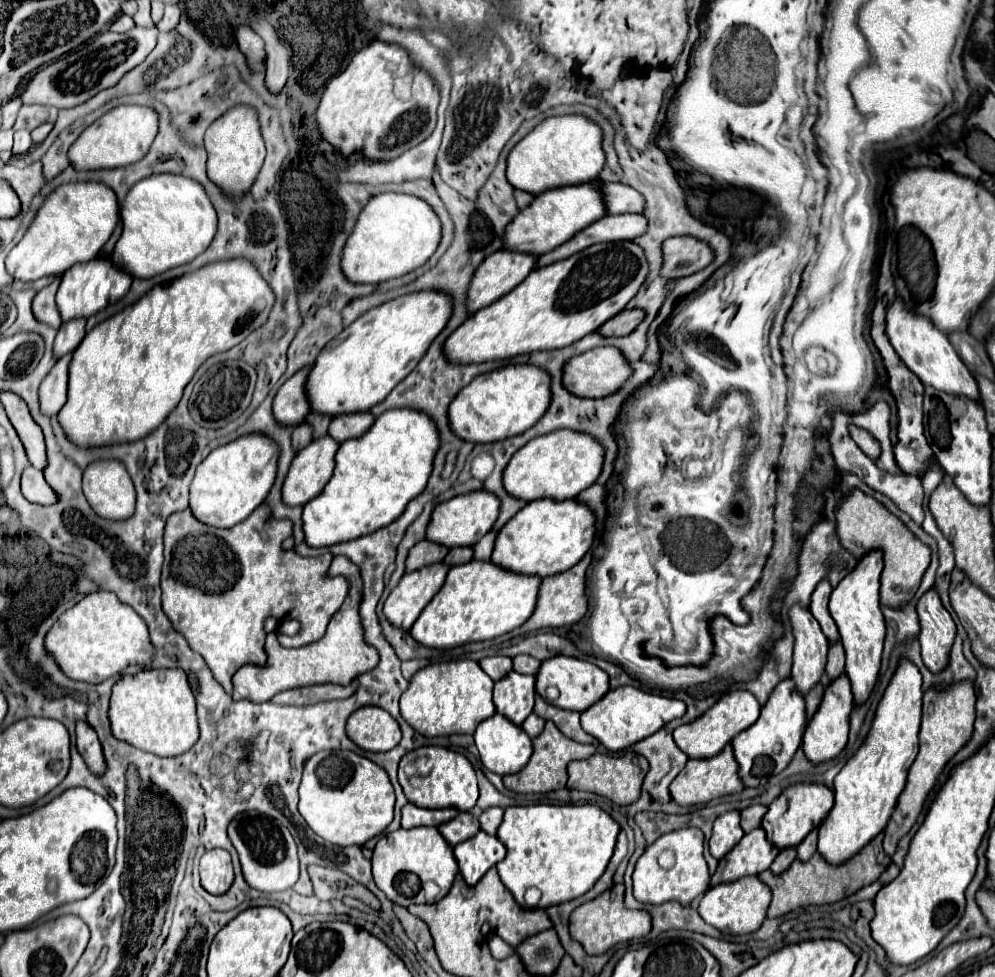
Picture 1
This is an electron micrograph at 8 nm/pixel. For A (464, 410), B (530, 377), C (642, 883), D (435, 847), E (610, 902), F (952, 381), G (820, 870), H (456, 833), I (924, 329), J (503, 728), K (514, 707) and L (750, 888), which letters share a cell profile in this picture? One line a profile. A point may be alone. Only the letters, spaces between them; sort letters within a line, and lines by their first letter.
A B
C
D
E
F I
G
H
J
K
L

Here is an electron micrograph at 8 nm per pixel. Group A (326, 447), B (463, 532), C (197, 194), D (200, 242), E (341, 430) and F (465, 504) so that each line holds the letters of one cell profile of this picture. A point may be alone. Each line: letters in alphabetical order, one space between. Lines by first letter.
A
B F
C D
E

